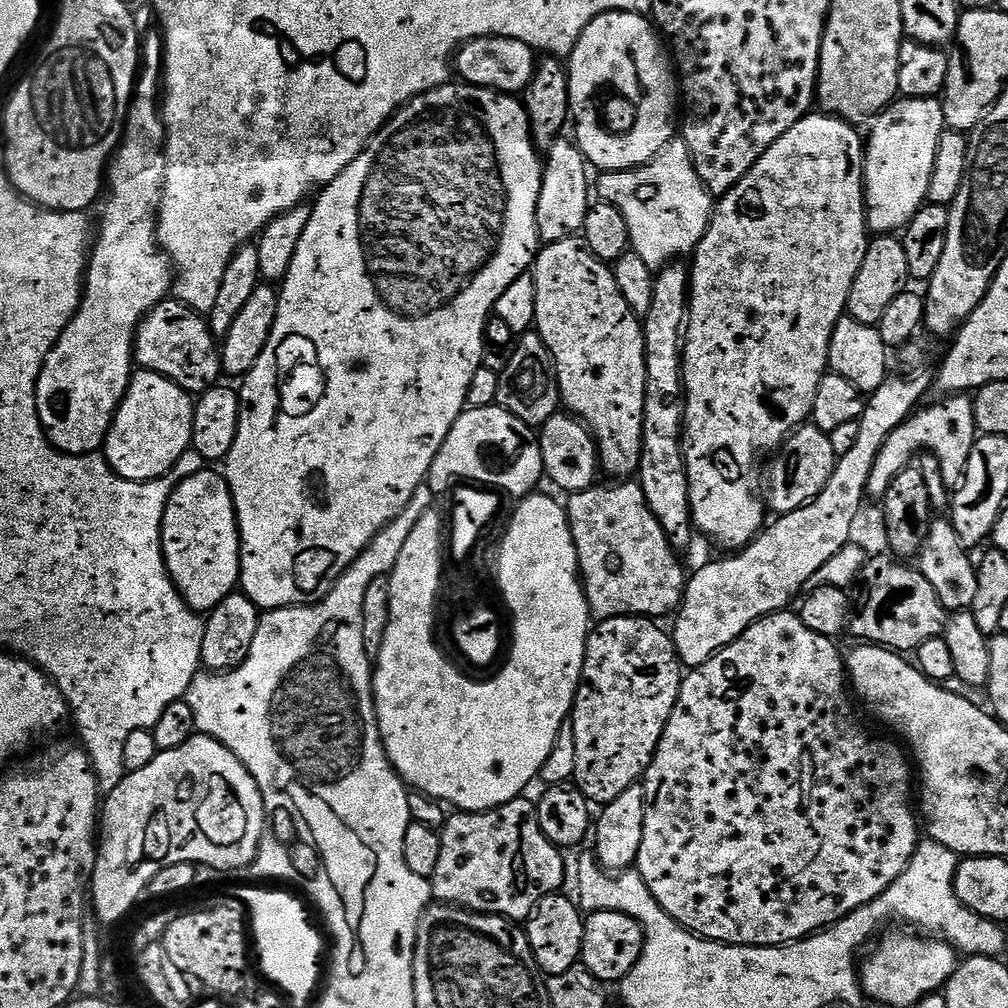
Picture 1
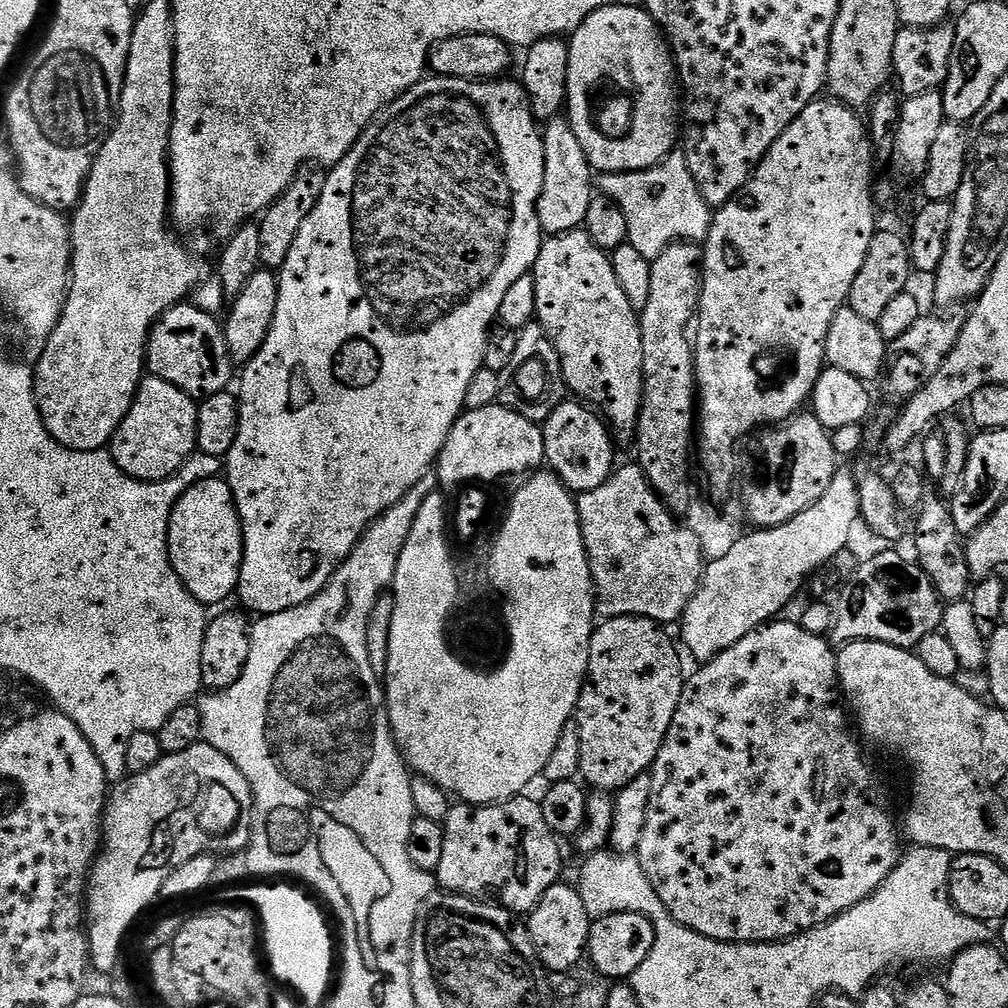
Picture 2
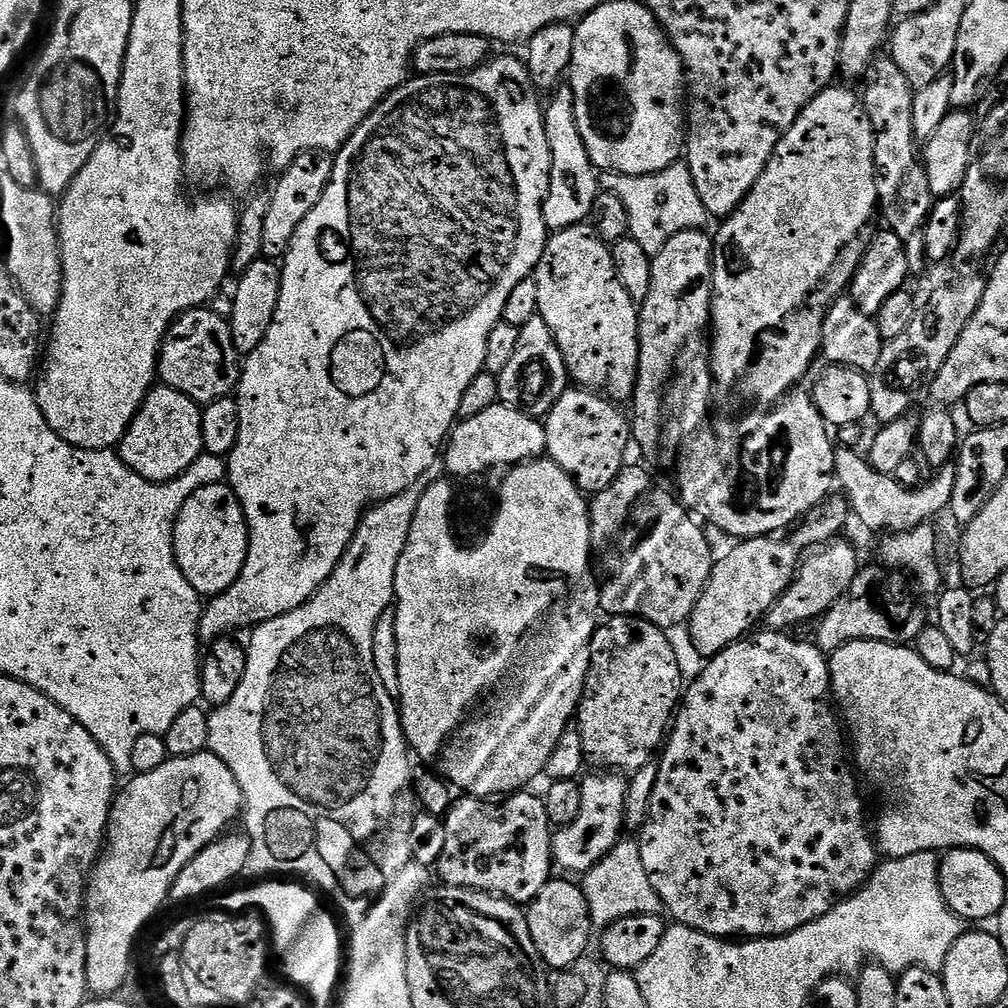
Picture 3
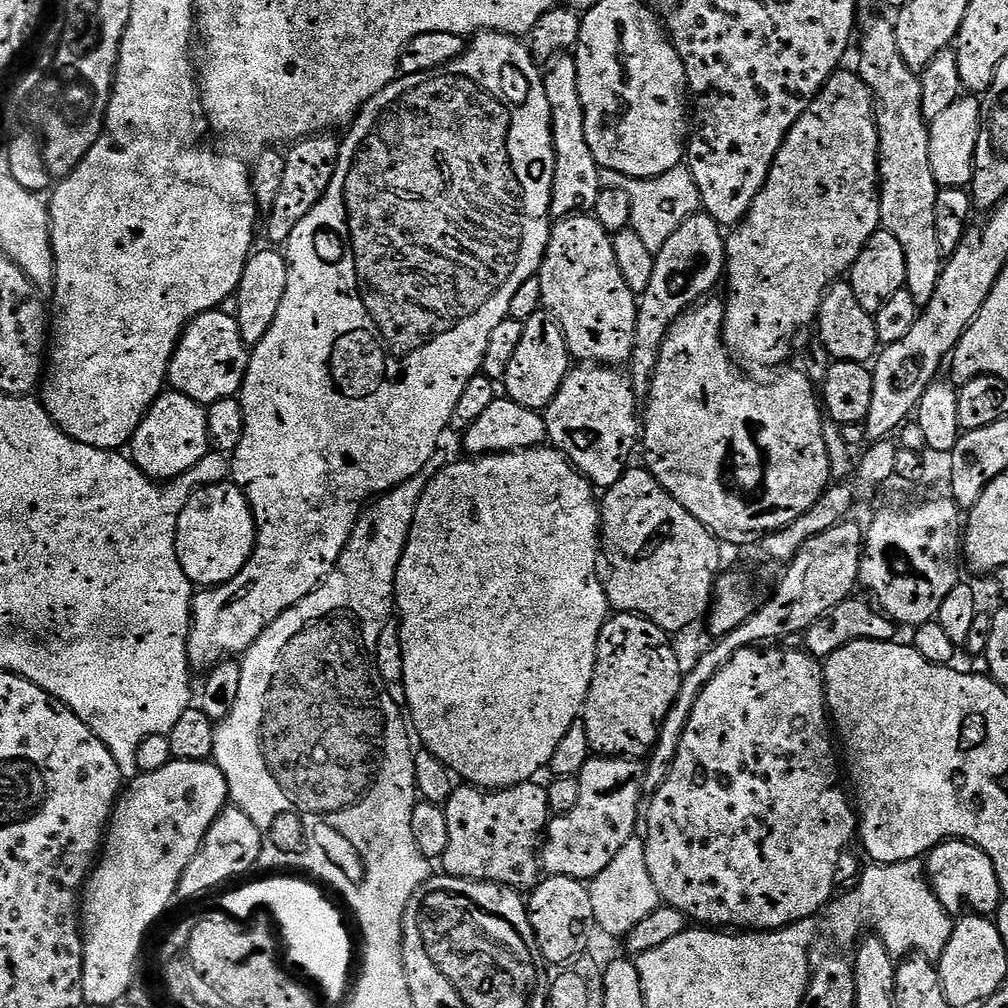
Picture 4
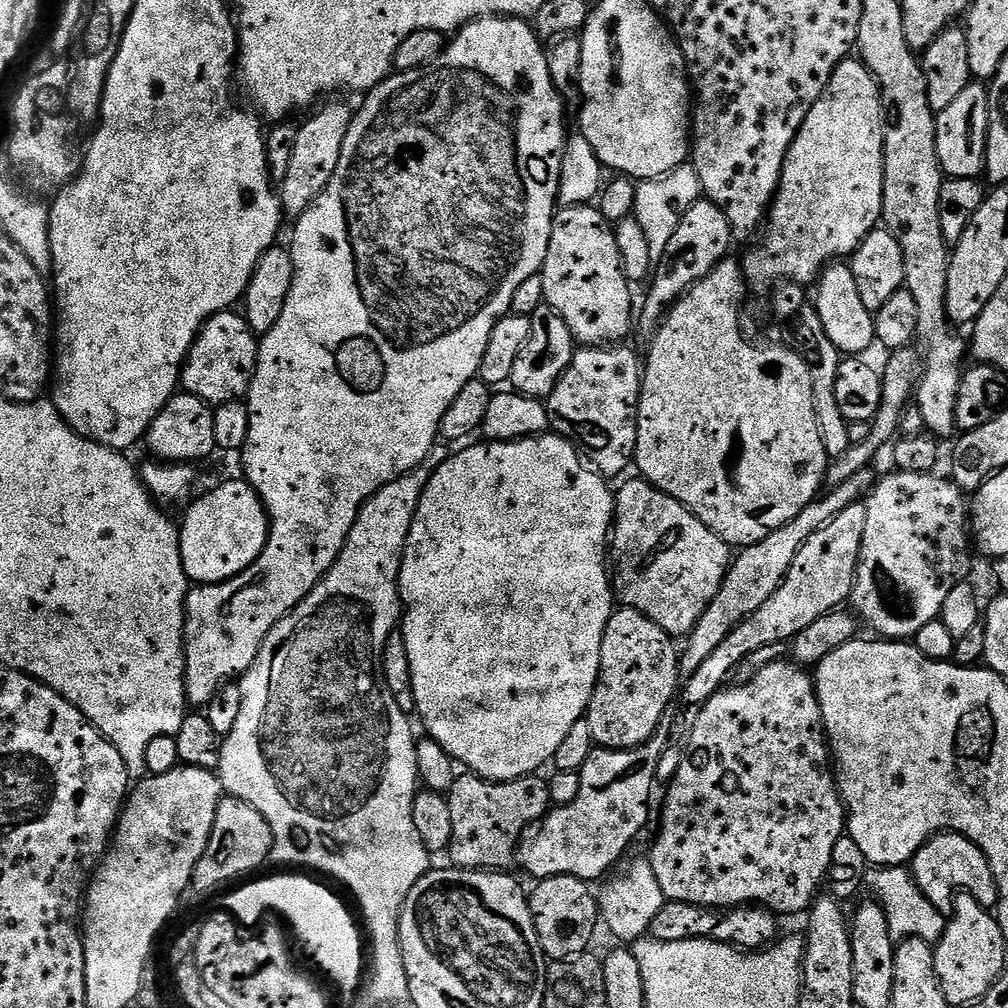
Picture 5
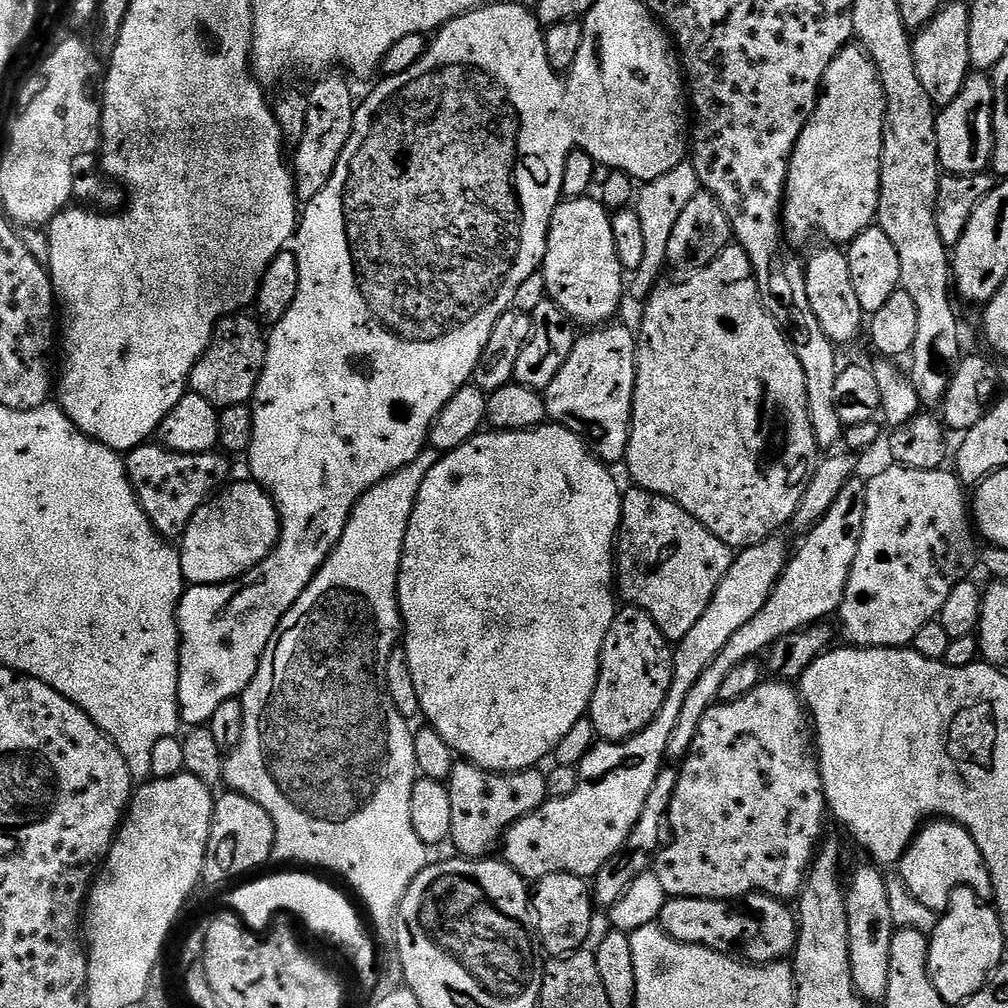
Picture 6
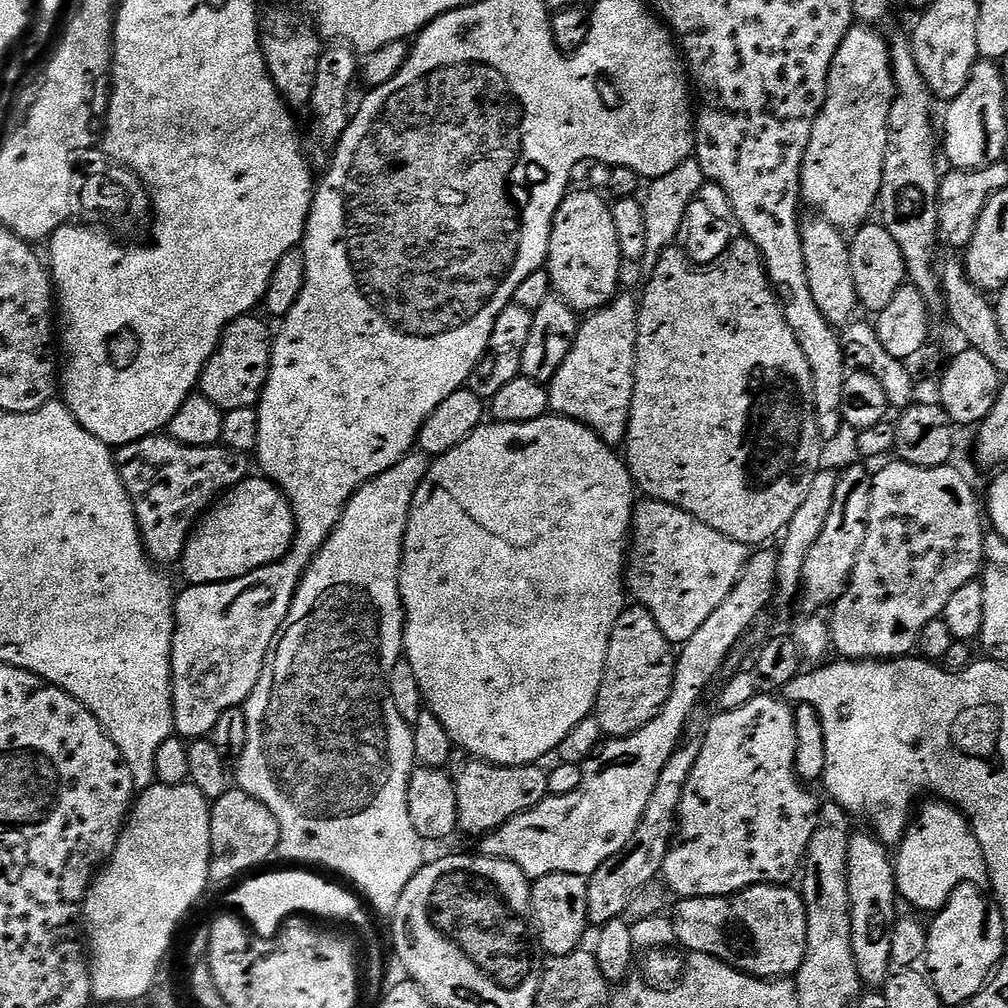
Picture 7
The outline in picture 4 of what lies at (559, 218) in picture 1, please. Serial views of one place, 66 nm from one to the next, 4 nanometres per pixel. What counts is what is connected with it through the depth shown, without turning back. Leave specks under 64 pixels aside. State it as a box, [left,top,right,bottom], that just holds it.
[543,54,602,218]

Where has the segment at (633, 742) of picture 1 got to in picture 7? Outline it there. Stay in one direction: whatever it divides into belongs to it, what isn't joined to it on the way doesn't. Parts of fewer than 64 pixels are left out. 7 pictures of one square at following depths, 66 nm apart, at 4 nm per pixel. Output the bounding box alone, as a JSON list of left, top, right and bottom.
[594,607,675,737]

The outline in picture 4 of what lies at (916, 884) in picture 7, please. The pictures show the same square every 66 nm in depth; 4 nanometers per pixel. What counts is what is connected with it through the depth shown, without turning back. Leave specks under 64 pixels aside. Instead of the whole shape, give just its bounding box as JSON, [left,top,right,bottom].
[926,840,1002,917]

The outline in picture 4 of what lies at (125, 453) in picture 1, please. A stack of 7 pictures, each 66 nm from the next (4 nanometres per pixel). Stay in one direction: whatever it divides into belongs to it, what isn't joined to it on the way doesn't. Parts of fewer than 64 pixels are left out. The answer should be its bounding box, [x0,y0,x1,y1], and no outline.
[130,390,209,482]

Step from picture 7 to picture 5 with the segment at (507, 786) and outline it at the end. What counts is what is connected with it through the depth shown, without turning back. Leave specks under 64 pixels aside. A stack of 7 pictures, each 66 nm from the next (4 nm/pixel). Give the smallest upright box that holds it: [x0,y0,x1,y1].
[447,774,550,870]

